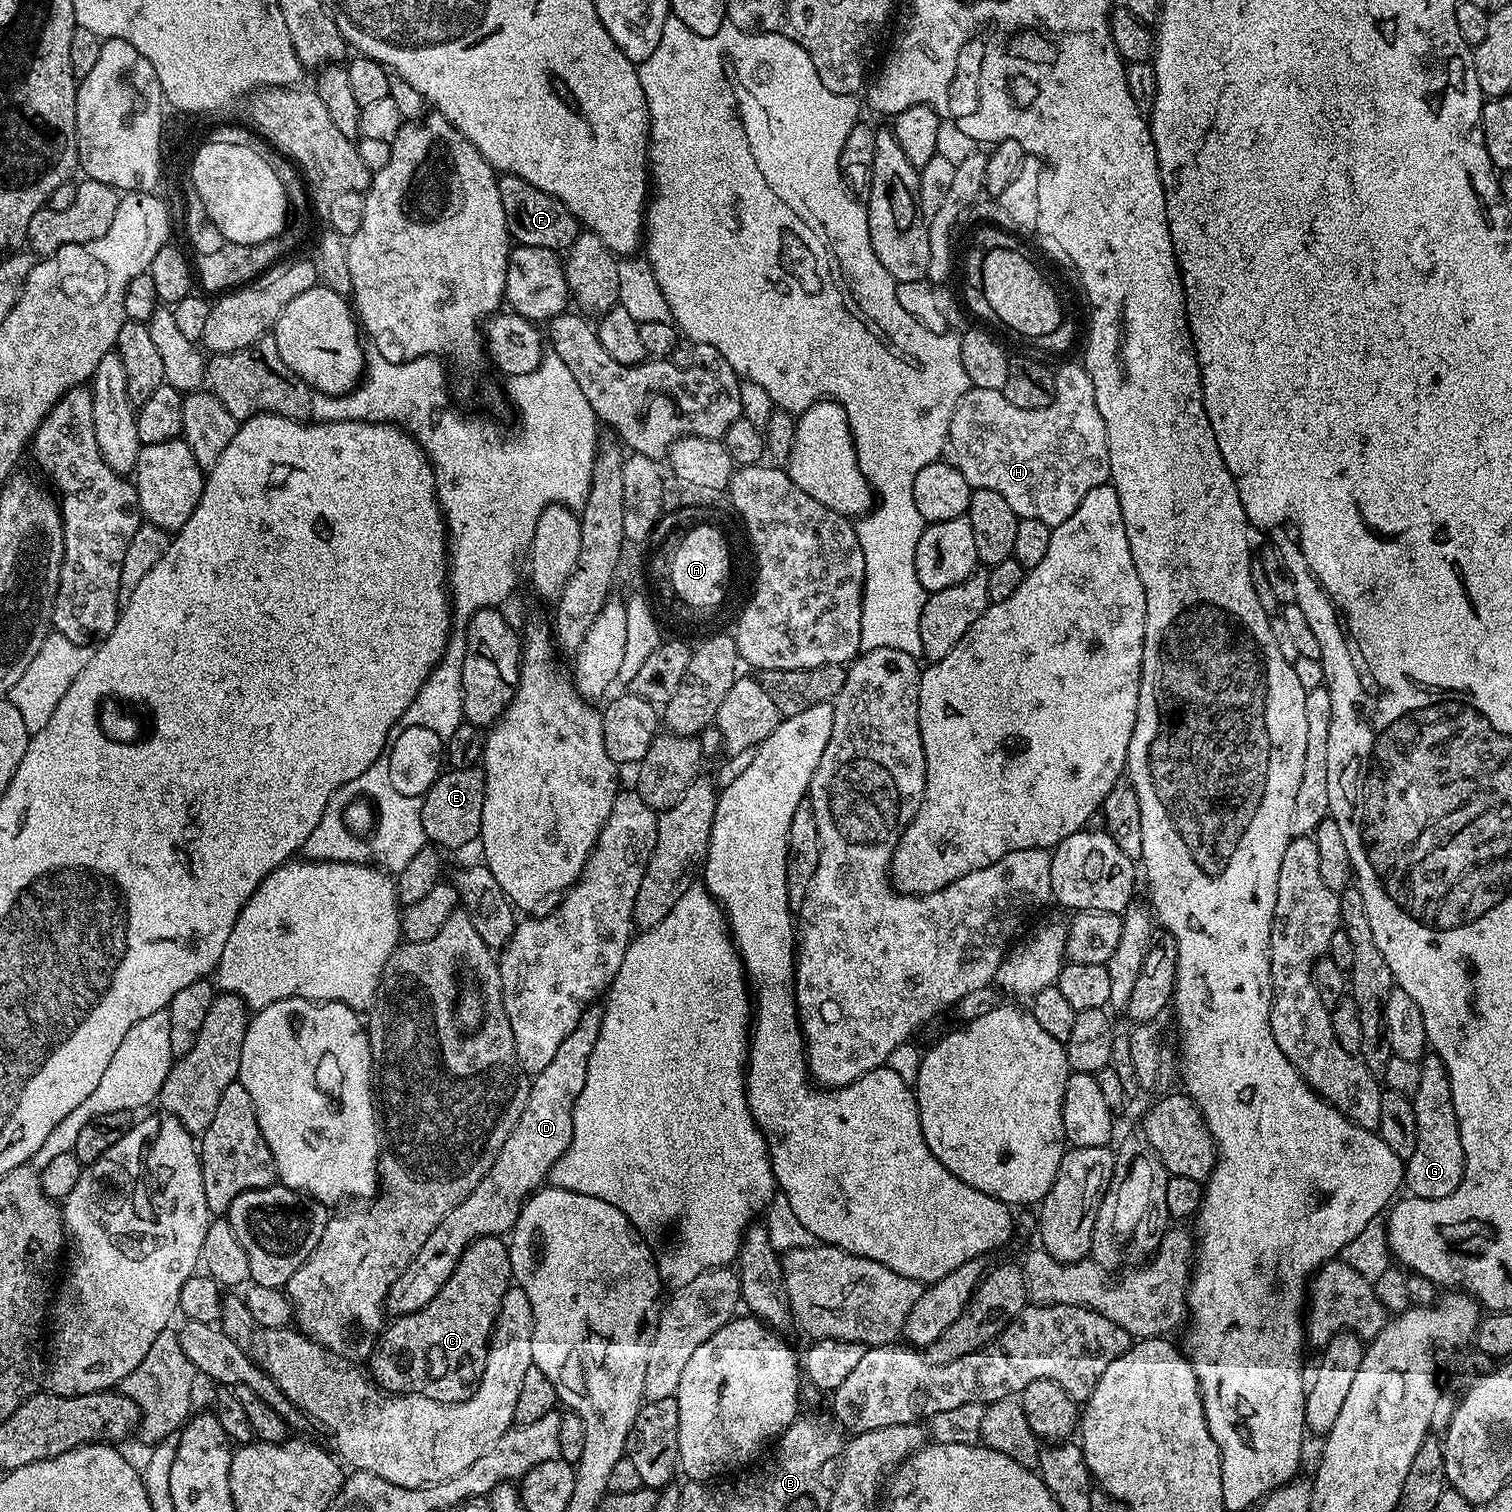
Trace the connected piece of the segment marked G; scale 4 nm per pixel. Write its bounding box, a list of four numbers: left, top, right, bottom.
[1404,1054,1464,1202]

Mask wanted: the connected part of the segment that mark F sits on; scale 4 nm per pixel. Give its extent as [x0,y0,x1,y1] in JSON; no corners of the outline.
[499,175,580,253]

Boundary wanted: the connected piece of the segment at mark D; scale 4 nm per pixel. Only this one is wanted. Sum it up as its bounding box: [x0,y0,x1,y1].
[384,1007,600,1317]

